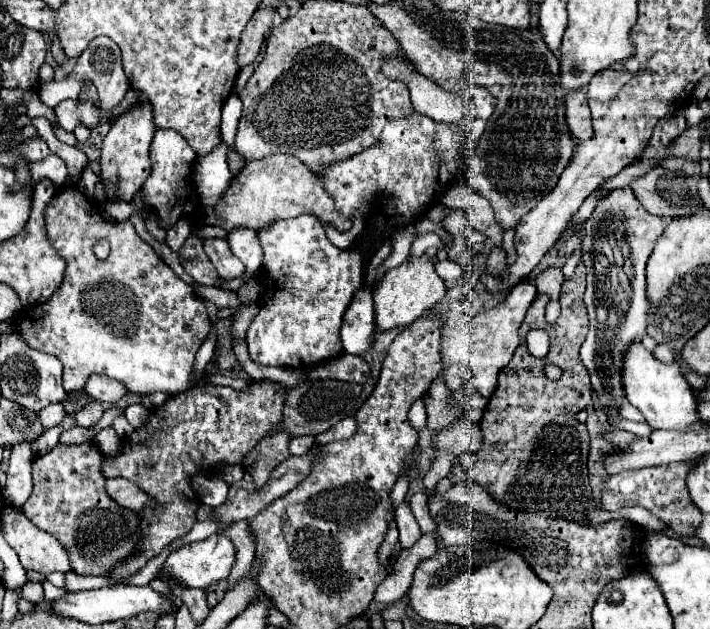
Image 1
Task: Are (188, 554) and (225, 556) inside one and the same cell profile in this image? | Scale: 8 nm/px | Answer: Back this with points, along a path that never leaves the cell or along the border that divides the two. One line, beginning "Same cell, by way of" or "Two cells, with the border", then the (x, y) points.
Same cell, by way of (223, 561)

